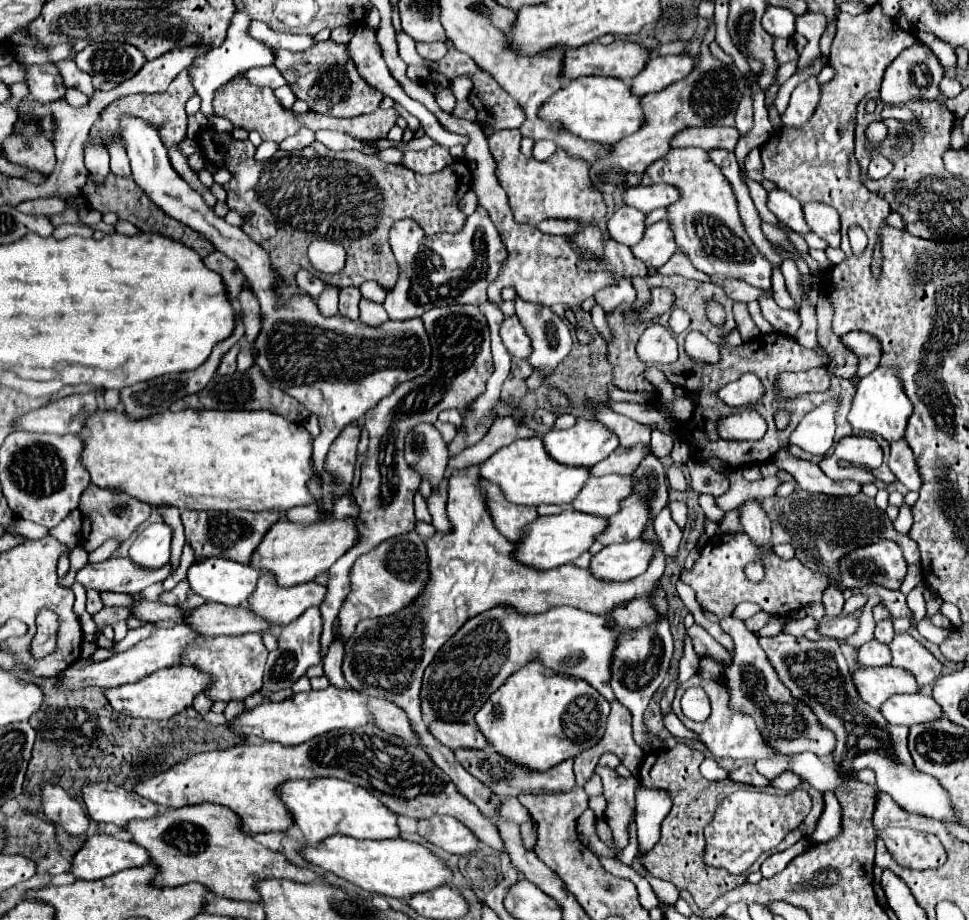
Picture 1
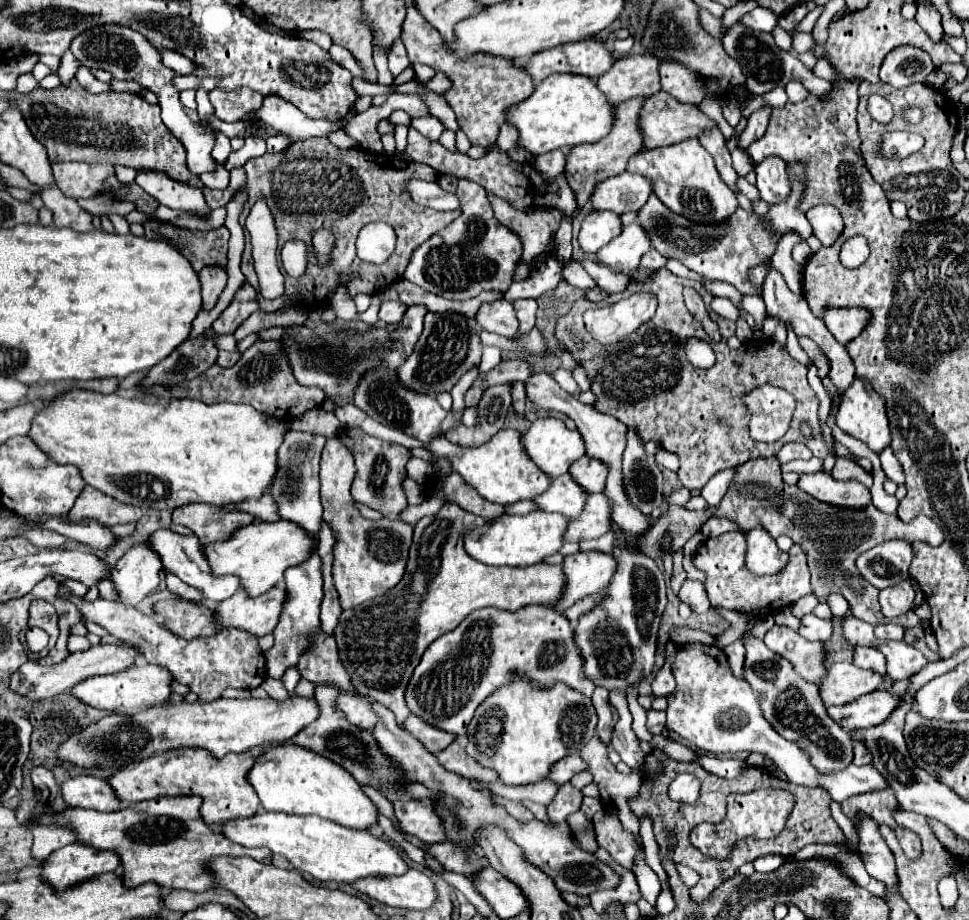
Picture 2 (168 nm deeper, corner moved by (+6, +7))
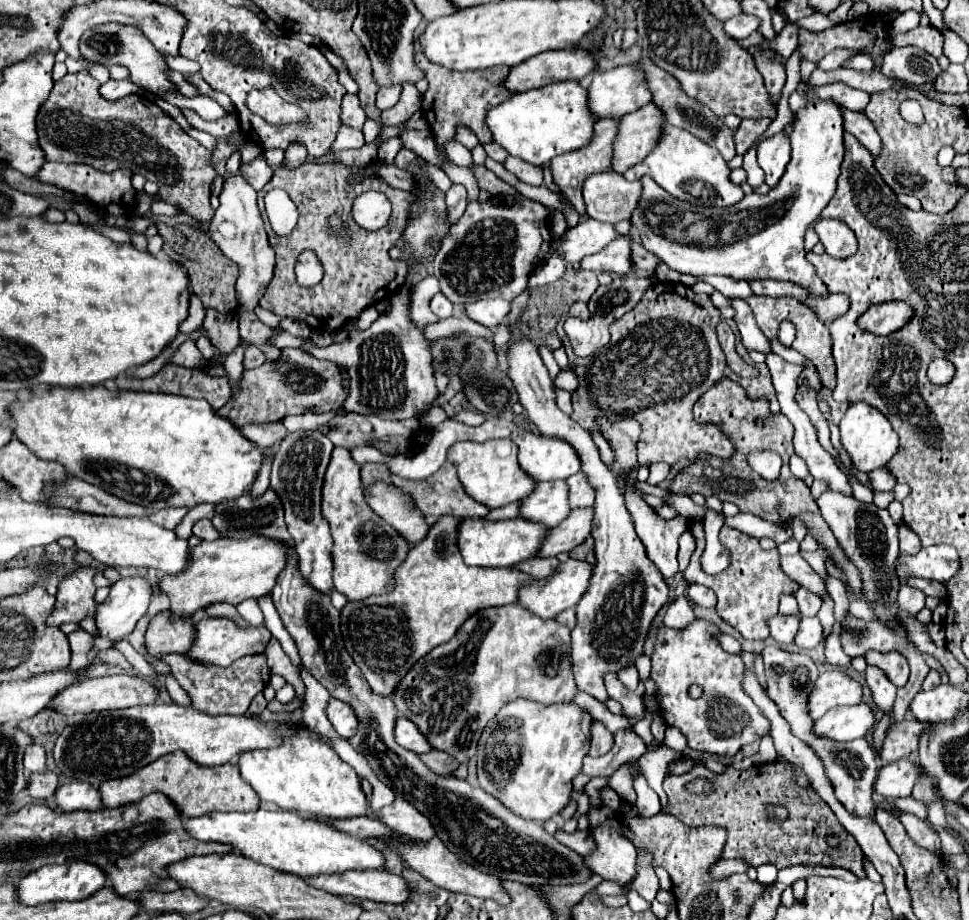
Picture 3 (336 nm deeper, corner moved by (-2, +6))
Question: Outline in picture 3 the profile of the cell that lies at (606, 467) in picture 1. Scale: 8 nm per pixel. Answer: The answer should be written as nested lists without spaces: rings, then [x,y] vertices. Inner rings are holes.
[[[576,473],[570,479],[566,479],[568,483],[568,503],[570,509],[578,509],[578,507],[592,507],[594,503],[594,489],[586,483],[584,473]]]

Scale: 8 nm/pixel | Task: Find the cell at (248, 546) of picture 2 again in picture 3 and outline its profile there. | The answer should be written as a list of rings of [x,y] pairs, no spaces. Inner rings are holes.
[[[216,539],[200,541],[190,549],[190,563],[178,575],[166,575],[158,587],[170,599],[170,615],[174,619],[192,619],[196,611],[214,603],[238,605],[248,597],[262,597],[272,591],[278,573],[286,563],[286,547],[274,539]]]

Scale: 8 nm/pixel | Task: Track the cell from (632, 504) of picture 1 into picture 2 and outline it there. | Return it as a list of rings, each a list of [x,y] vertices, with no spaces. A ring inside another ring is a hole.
[[[604,492],[590,494],[586,502],[586,510],[576,520],[570,520],[566,530],[566,542],[592,540],[610,532],[610,522],[612,522],[610,510],[612,506]]]

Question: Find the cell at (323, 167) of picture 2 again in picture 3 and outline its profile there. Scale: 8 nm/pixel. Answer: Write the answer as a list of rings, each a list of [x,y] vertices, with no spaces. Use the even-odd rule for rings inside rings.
[[[302,165],[296,171],[278,169],[274,177],[266,183],[264,193],[268,193],[272,187],[280,187],[290,195],[290,199],[298,207],[300,219],[288,237],[270,237],[272,239],[270,245],[276,251],[276,269],[270,285],[266,287],[260,307],[280,317],[306,321],[318,331],[334,333],[342,325],[346,325],[346,321],[356,319],[366,307],[394,295],[398,287],[406,281],[406,273],[408,273],[406,263],[392,261],[388,249],[402,237],[404,227],[408,225],[408,209],[416,199],[412,193],[394,189],[382,179],[350,183],[348,175],[354,171],[358,171],[358,167]],[[370,189],[382,191],[392,203],[392,217],[390,217],[392,229],[388,225],[378,231],[366,231],[362,227],[356,227],[350,207],[358,195]],[[334,213],[338,213],[348,223],[350,237],[354,237],[354,243],[346,243],[344,239],[334,239],[334,235],[328,233],[328,217]],[[304,249],[312,249],[318,255],[320,263],[324,265],[324,277],[314,287],[300,287],[296,283],[294,265]]]

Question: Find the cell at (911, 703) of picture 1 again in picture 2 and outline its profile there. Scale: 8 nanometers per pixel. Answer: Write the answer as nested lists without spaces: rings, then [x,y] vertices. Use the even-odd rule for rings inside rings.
[[[874,690],[850,704],[830,706],[828,714],[844,730],[852,732],[856,728],[870,728],[870,726],[884,722],[888,718],[890,710],[894,710],[894,706],[898,706],[898,702],[902,702],[902,694],[894,694],[888,690]]]

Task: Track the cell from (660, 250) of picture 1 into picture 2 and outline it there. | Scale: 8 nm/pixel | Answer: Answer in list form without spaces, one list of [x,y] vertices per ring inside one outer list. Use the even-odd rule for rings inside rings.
[[[638,224],[624,226],[622,234],[606,244],[598,252],[598,260],[618,272],[634,272],[640,266],[640,258],[652,248],[652,242]]]

